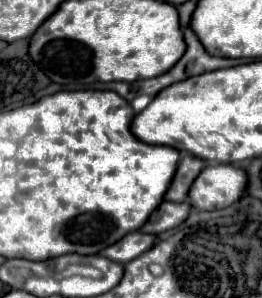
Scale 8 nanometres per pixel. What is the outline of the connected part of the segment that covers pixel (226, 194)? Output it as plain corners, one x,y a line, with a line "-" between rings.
208,164
190,188
190,206
200,210
220,210
238,202
246,194
246,170
236,164

